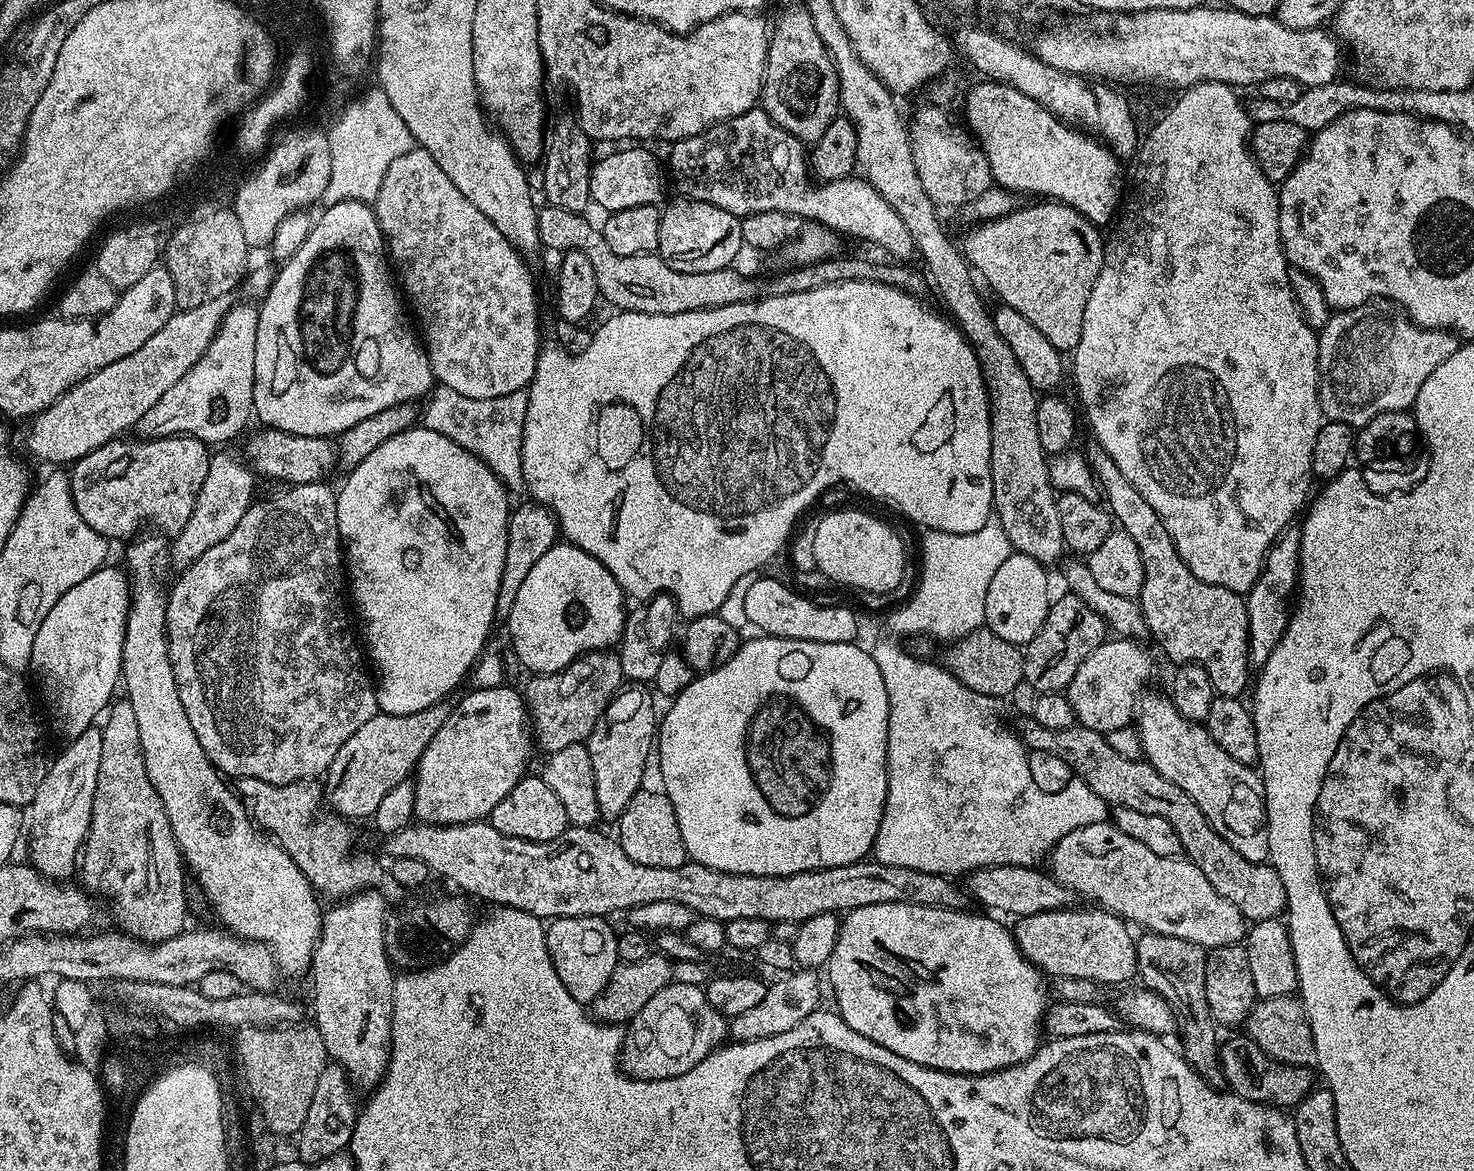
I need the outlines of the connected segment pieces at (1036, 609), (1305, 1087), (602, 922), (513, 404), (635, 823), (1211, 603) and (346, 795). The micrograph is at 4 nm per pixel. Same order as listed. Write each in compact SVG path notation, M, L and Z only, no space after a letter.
M1013 551L1011 556L998 566L994 578L990 581L990 590L986 590L986 627L1005 639L1019 646L1027 646L1042 630L1042 622L1046 622L1050 595L1048 596L1048 576L1045 565L1039 564L1026 554Z
M1247 1034L1232 1036L1218 1048L1218 1072L1224 1075L1227 1087L1235 1096L1246 1098L1255 1104L1267 1104L1281 1110L1295 1109L1308 1092L1313 1091L1311 1067L1298 1064L1284 1064L1273 1060L1265 1052L1257 1049L1255 1042Z
M557 916L546 928L550 962L554 970L558 970L558 978L562 978L568 993L585 1006L591 1005L598 994L602 994L617 964L621 963L616 941L618 932L608 923L603 916Z
M527 391L511 392L496 398L456 396L454 402L456 402L456 424L446 428L447 436L458 442L458 446L462 446L467 452L473 452L482 462L491 466L493 472L506 482L506 487L513 497L520 495L523 497L526 492L526 478L522 442L528 405Z
M641 790L630 798L626 810L618 817L620 833L618 839L622 850L634 862L642 862L642 866L682 866L688 860L688 851L682 842L682 830L678 830L678 818L674 814L674 806L663 791L647 792Z
M1095 442L1089 444L1086 456L1091 463L1094 479L1102 489L1102 496L1104 492L1105 501L1103 500L1103 503L1112 513L1113 521L1126 534L1130 534L1130 538L1134 538L1134 542L1138 546L1138 554L1142 554L1144 581L1138 603L1151 639L1154 638L1160 643L1161 650L1176 663L1176 666L1193 664L1204 668L1208 672L1213 689L1236 690L1232 688L1244 687L1247 689L1250 684L1250 676L1248 680L1250 661L1248 659L1248 606L1245 597L1241 593L1231 592L1222 586L1214 586L1199 580L1184 565L1184 559L1172 545L1170 534L1164 529L1163 522L1150 506L1150 502L1146 502L1146 498L1139 496L1130 482L1126 482L1122 470L1118 470L1118 466L1114 466L1114 458L1110 458L1110 454L1106 454L1106 450L1101 444Z
M444 702L431 704L426 710L418 710L414 714L377 711L370 722L358 726L358 730L346 738L326 773L326 792L336 803L335 811L349 821L372 818L386 794L409 779L426 746L430 746L430 738L434 738L446 722L450 711L449 705L446 705Z

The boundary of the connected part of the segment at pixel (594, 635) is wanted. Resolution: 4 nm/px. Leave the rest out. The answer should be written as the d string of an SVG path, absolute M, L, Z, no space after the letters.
M557 542L534 563L515 595L514 606L506 623L512 648L517 658L529 668L529 673L562 670L587 652L611 649L623 637L626 619L624 600L626 594L618 586L614 574L610 574L610 570L606 570L598 558L586 554L586 550L577 544Z

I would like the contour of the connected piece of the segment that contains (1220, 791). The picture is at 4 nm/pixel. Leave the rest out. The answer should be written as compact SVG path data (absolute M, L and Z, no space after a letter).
M1145 695L1138 704L1134 724L1138 729L1140 750L1162 778L1174 782L1202 810L1210 826L1255 864L1268 860L1268 815L1264 805L1264 782L1255 767L1232 758L1208 733L1207 727L1183 716L1167 695Z

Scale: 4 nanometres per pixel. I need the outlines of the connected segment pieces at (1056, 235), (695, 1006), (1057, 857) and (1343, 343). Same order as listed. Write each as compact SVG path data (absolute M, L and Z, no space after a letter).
M1040 202L1044 204L1032 204L1029 208L1017 207L1008 215L998 219L990 220L981 223L979 226L973 227L972 233L965 238L962 243L962 253L968 263L971 265L971 270L979 279L984 279L998 295L1001 296L1003 303L1009 308L1013 308L1015 312L1026 317L1033 326L1038 330L1042 330L1042 334L1047 340L1054 345L1054 347L1061 354L1071 353L1072 349L1078 346L1080 335L1082 334L1082 322L1086 314L1086 302L1090 302L1090 290L1094 290L1094 282L1098 278L1098 274L1104 265L1104 250L1106 247L1105 237L1100 237L1101 229L1089 222L1077 208L1072 208L1068 204L1061 204L1059 202Z
M673 982L658 990L627 1025L622 1036L622 1068L637 1080L669 1080L694 1070L729 1036L729 1017L710 1006L703 987Z
M1105 822L1070 830L1052 847L1046 868L1059 884L1085 896L1100 908L1113 912L1125 921L1137 920L1141 929L1174 938L1186 938L1205 950L1227 944L1240 944L1246 936L1243 914L1198 870L1192 861L1175 856L1159 856L1130 834Z
M1387 298L1370 300L1367 304L1363 304L1357 308L1333 311L1328 317L1326 326L1319 329L1318 339L1320 342L1318 346L1320 409L1322 409L1328 420L1337 420L1343 424L1351 424L1353 429L1356 430L1359 430L1366 422L1370 422L1370 418L1374 418L1383 412L1402 412L1411 409L1418 398L1418 390L1422 390L1422 382L1426 382L1426 378L1430 378L1430 374L1434 370L1438 370L1438 366L1442 366L1442 362L1446 362L1446 358L1450 358L1450 354L1454 354L1458 347L1457 337L1453 335L1453 333L1443 330L1425 330L1421 328L1420 325L1408 319L1407 315Z

